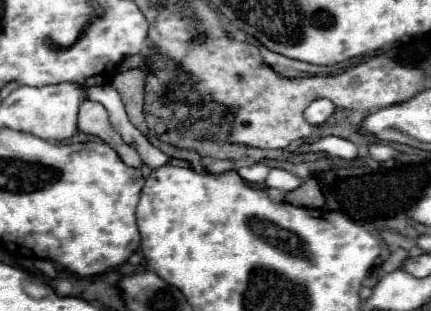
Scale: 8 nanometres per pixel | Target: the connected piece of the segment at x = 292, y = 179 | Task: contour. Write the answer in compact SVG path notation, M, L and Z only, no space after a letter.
M273 168L273 170L269 172L267 180L265 180L265 184L267 184L269 188L277 188L277 190L283 190L283 192L291 192L291 190L299 188L301 182L303 182L301 178L289 174L287 170L279 170L279 168Z

